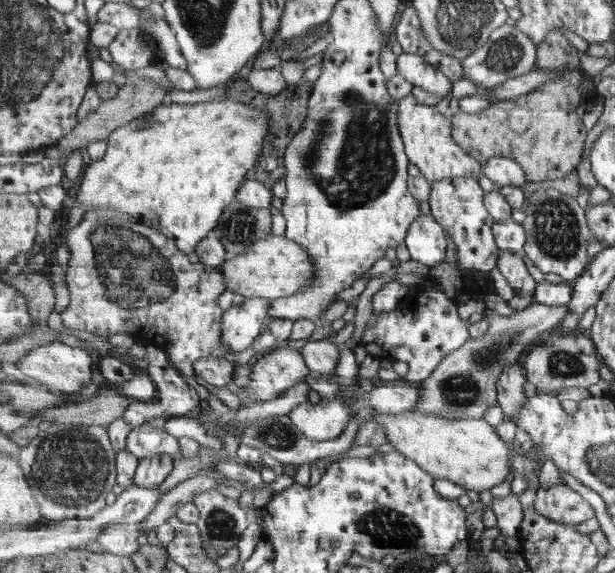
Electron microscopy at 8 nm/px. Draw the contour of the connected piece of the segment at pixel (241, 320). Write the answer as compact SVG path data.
M251 297L230 309L222 316L222 343L230 353L246 351L264 331L264 321L270 317L270 299Z

